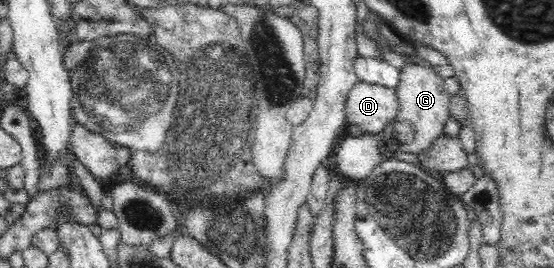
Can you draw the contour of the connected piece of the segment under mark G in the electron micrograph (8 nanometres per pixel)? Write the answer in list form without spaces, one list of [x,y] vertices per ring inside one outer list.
[[[411,62],[399,69],[399,82],[393,88],[397,95],[398,112],[395,120],[388,122],[379,135],[389,152],[423,153],[444,134],[445,120],[450,117],[448,107],[453,97],[445,90],[444,80],[432,65],[425,67]]]

